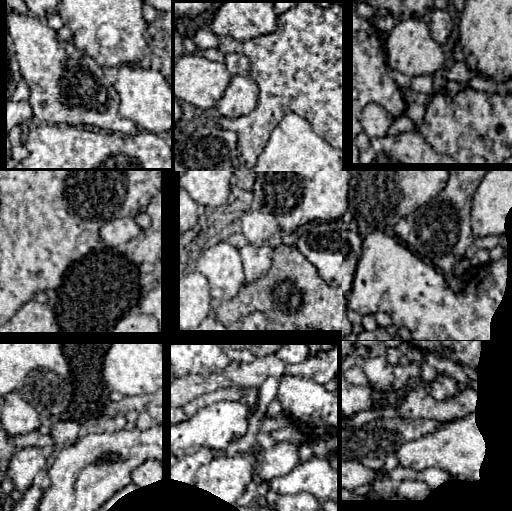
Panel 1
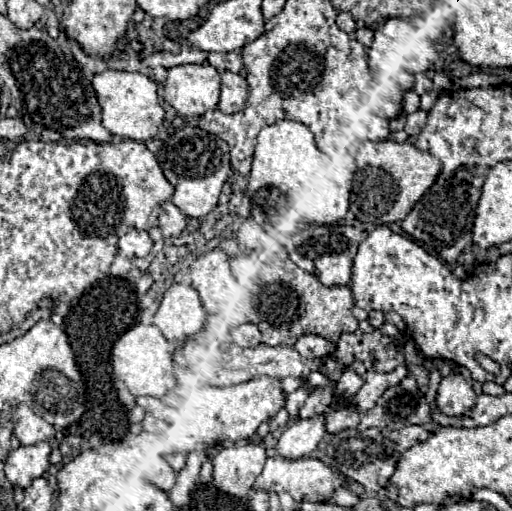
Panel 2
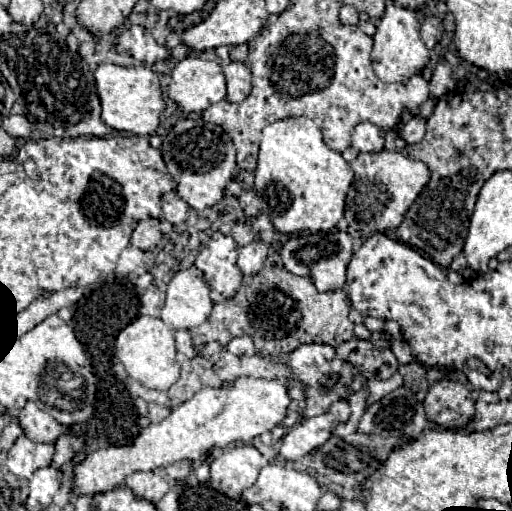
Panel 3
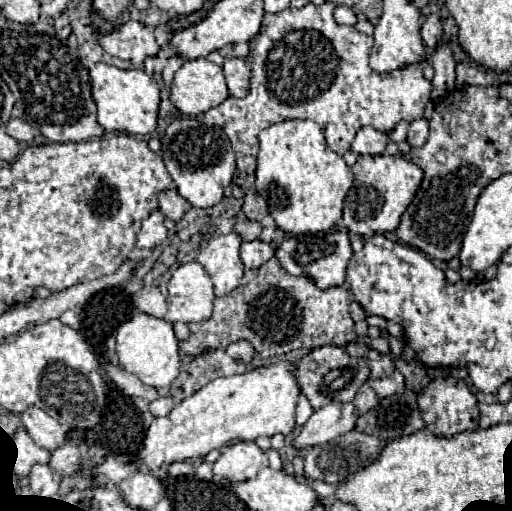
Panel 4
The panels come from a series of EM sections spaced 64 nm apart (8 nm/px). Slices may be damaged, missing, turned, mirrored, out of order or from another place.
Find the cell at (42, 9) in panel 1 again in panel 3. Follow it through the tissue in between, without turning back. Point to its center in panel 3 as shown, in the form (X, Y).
(25, 7)

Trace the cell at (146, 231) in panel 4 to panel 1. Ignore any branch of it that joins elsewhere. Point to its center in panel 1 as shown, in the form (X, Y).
(118, 232)

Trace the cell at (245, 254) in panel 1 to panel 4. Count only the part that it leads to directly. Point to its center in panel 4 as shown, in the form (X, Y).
(255, 254)

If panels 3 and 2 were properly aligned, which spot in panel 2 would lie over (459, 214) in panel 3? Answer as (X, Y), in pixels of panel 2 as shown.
(464, 208)

